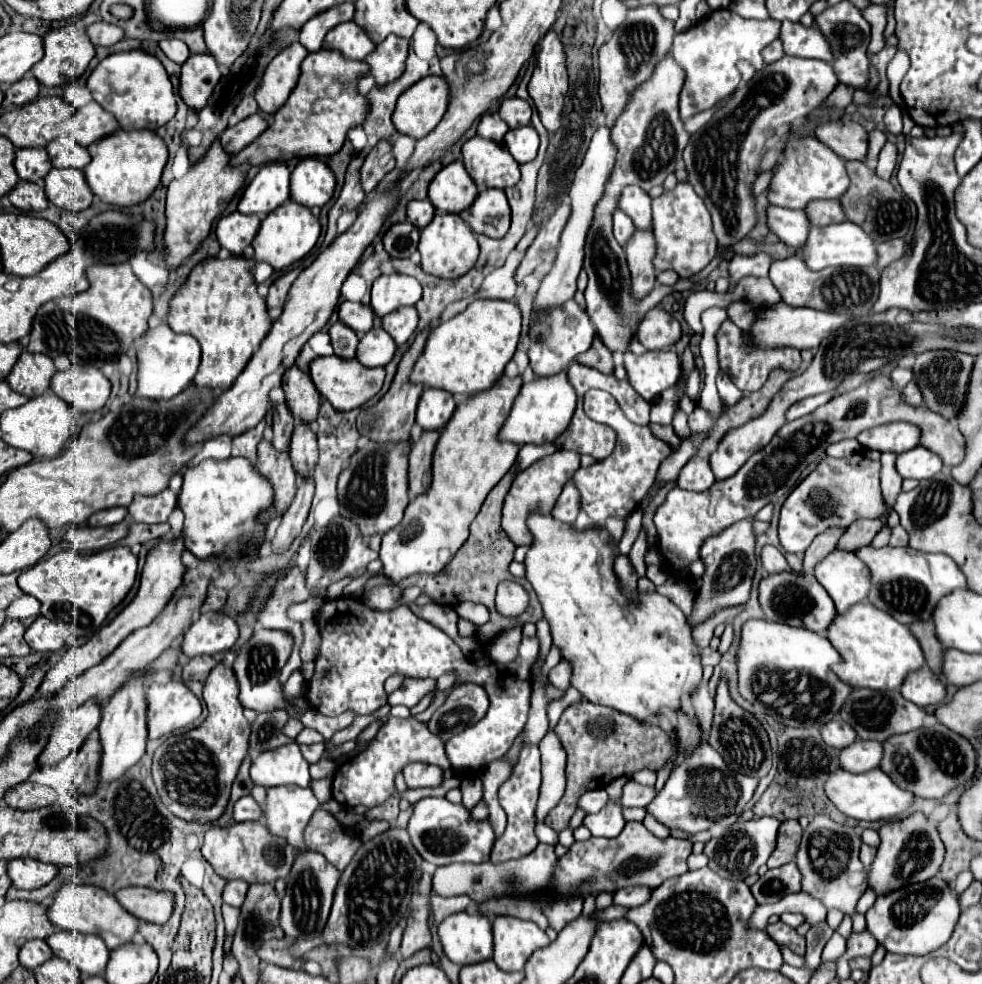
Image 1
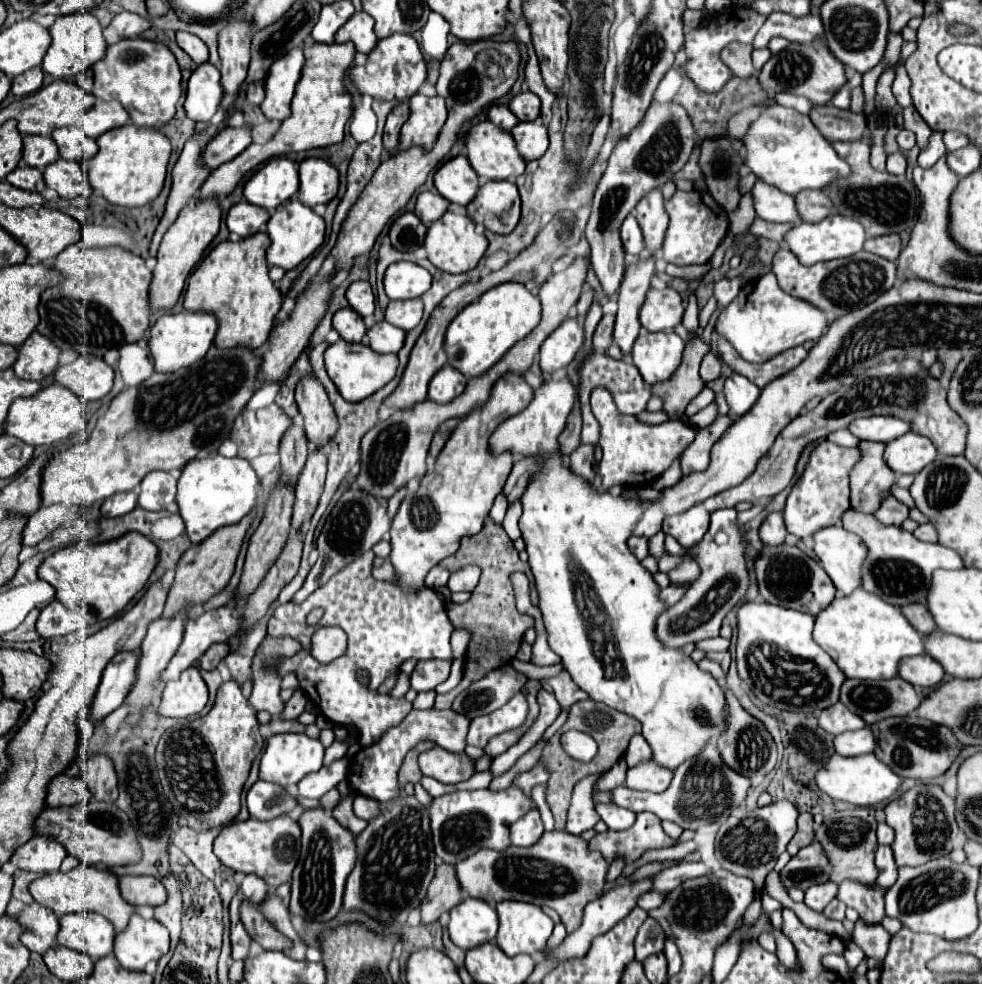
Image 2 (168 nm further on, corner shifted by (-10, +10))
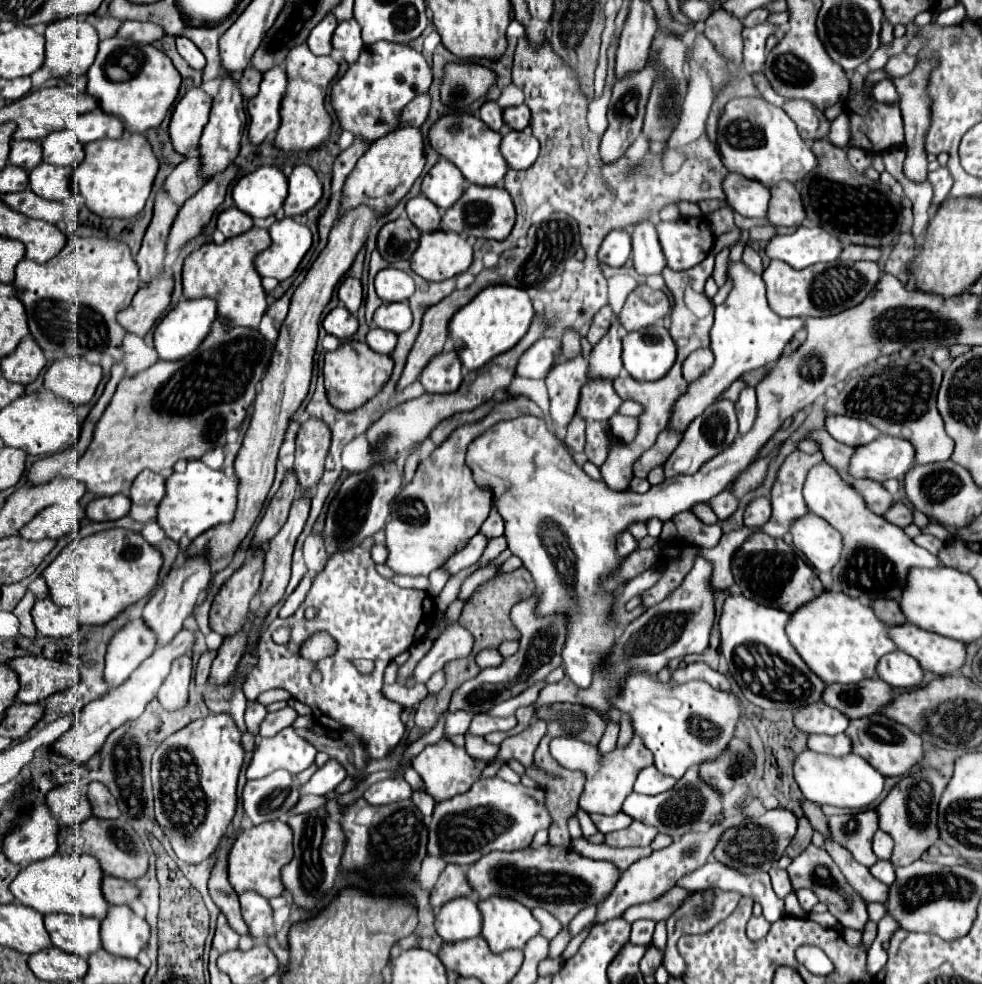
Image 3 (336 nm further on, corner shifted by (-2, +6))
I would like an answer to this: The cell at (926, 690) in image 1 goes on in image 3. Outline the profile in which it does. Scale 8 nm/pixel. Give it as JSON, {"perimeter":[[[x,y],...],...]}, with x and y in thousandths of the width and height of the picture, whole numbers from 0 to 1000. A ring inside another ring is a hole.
{"perimeter":[[[911,661],[895,671],[893,687],[909,699],[934,699],[940,691],[940,681],[930,667]]]}

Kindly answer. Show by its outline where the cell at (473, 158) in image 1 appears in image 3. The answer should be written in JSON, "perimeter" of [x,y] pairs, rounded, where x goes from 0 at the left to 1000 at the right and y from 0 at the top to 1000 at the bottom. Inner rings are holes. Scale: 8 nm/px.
{"perimeter":[[[453,114],[437,132],[437,146],[439,150],[451,159],[453,163],[461,165],[474,183],[488,189],[508,189],[516,177],[516,165],[512,163],[508,154],[510,136],[496,130],[490,120],[482,116],[465,116],[465,114]]]}

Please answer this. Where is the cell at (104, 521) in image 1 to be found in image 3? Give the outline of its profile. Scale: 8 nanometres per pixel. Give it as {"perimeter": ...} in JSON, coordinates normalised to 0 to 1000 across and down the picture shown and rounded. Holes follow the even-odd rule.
{"perimeter":[[[117,502],[109,506],[97,506],[89,514],[89,524],[97,530],[109,530],[109,528],[121,528],[131,522],[133,508],[127,502]]]}

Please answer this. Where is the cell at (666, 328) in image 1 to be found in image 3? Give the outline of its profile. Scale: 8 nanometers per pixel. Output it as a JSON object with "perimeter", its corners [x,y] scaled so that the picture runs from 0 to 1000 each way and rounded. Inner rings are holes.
{"perimeter":[[[651,289],[636,305],[630,321],[632,331],[643,337],[667,329],[683,315],[681,303],[673,295],[663,295],[659,289]]]}

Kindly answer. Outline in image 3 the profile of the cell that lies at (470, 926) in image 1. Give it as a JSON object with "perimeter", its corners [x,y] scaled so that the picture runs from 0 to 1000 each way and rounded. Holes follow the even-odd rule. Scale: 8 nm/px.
{"perimeter":[[[463,913],[447,923],[443,945],[453,957],[484,953],[490,949],[490,927],[480,913]]]}

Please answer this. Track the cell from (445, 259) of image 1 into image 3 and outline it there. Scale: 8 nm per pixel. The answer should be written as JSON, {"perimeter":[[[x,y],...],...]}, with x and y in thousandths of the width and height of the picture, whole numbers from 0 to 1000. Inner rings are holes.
{"perimeter":[[[433,236],[419,262],[419,274],[437,285],[449,287],[474,276],[480,270],[482,252],[463,236]]]}

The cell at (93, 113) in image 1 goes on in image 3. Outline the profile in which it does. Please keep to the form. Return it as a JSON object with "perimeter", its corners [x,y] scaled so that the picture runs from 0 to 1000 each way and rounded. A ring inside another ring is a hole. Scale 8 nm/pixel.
{"perimeter":[[[97,110],[95,114],[85,116],[74,124],[74,134],[78,136],[86,152],[88,146],[103,140],[123,140],[125,126],[121,120],[107,116],[103,110]]]}

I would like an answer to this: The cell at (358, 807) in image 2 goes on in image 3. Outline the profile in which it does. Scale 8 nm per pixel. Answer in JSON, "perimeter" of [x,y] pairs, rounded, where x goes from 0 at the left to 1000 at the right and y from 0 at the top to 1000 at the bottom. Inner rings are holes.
{"perimeter":[[[309,808],[297,822],[301,827],[313,827],[332,817],[333,813],[329,809]]]}

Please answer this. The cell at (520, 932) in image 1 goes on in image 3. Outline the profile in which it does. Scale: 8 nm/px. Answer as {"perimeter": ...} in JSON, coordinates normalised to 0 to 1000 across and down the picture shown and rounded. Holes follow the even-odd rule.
{"perimeter":[[[498,911],[488,915],[492,931],[490,951],[496,955],[500,967],[512,967],[516,963],[533,963],[539,953],[549,949],[549,937],[541,925],[526,915],[514,911]]]}

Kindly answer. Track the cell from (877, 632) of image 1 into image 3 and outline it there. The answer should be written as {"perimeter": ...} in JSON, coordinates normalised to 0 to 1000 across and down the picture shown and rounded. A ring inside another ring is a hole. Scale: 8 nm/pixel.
{"perimeter":[[[840,600],[805,624],[801,646],[824,681],[840,695],[871,695],[883,687],[891,687],[895,669],[911,661],[903,638],[905,636],[891,626],[885,614],[860,606],[858,602]]]}

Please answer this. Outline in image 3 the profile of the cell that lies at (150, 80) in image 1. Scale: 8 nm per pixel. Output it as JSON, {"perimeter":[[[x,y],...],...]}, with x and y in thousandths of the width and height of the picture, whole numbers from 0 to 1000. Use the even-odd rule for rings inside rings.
{"perimeter":[[[119,37],[101,43],[101,53],[89,77],[89,93],[99,100],[103,112],[119,118],[129,134],[140,136],[146,136],[152,130],[160,130],[166,124],[184,87],[184,75],[164,51]]]}

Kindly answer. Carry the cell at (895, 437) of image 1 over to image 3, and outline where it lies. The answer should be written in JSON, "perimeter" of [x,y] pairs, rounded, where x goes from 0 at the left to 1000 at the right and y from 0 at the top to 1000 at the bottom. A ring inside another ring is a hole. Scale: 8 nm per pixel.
{"perimeter":[[[842,423],[840,435],[842,439],[846,439],[850,447],[865,451],[865,453],[883,451],[891,447],[891,443],[895,443],[895,437],[891,433],[887,433],[881,427],[865,425],[865,423]]]}

